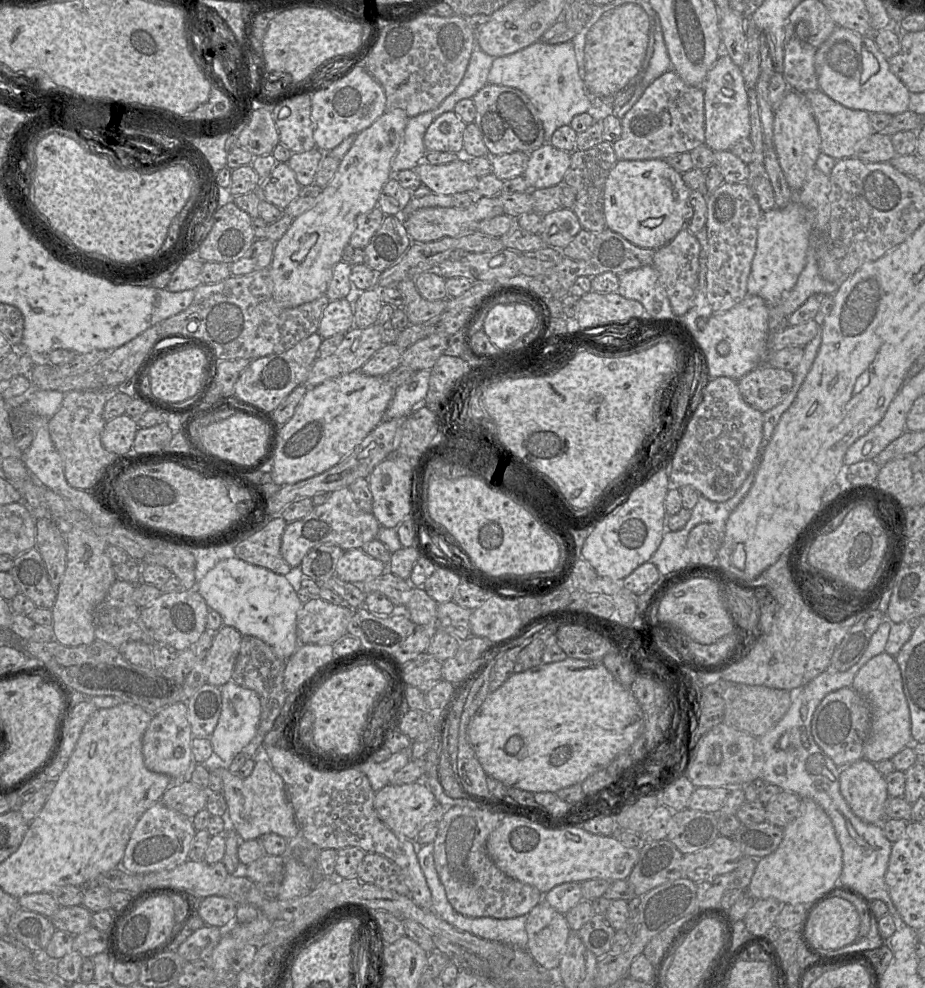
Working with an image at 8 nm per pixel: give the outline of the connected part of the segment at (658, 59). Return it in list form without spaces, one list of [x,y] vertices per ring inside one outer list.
[[[655,16],[655,36],[654,36],[654,53],[649,62],[648,68],[641,74],[641,79],[638,82],[637,89],[635,90],[631,99],[618,111],[617,115],[620,119],[634,106],[640,99],[645,89],[658,77],[672,68],[671,60],[665,45],[663,30],[660,18]]]

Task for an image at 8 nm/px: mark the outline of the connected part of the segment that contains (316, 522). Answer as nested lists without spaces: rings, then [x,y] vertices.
[[[345,487],[332,492],[325,503],[314,506],[306,517],[287,524],[282,536],[281,554],[292,568],[299,568],[303,558],[313,548],[322,544],[334,544],[343,550],[361,548],[377,538],[380,527],[374,514],[363,511],[349,487]]]

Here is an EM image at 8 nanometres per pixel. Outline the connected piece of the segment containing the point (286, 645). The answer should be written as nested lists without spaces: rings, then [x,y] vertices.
[[[223,557],[207,574],[196,583],[196,589],[209,609],[217,611],[223,625],[235,628],[242,636],[254,636],[268,645],[281,659],[288,659],[299,646],[297,619],[302,603],[292,587],[292,577],[277,574],[269,569],[249,564],[237,557]]]

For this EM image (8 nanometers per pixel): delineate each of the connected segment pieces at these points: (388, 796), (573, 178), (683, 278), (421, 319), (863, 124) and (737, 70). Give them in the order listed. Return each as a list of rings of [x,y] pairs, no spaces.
[[[422,781],[389,784],[374,797],[374,808],[380,820],[395,834],[410,840],[415,840],[436,805],[433,793]]]
[[[602,141],[587,150],[574,150],[571,153],[570,167],[563,183],[576,191],[576,200],[572,210],[578,217],[581,227],[594,234],[598,234],[606,228],[604,216],[605,184],[611,169],[617,161],[613,143],[607,141]]]
[[[685,227],[669,243],[655,250],[652,265],[659,274],[660,282],[677,316],[686,314],[693,306],[698,284],[700,250],[695,235]]]
[[[404,280],[397,288],[403,295],[403,309],[410,325],[425,323],[447,309],[448,298],[438,301],[426,300],[419,293],[414,280]]]
[[[820,89],[804,93],[816,120],[819,136],[820,151],[835,160],[853,157],[857,145],[874,132],[869,113],[862,110],[852,110],[832,100]]]
[[[722,53],[709,69],[702,83],[704,92],[705,143],[715,151],[728,151],[750,135],[748,89],[741,68],[734,64],[727,53]]]

